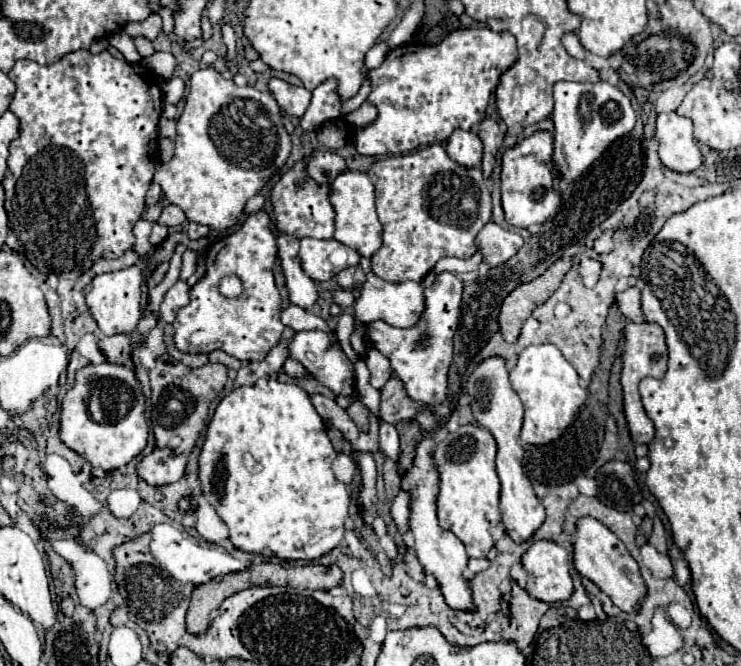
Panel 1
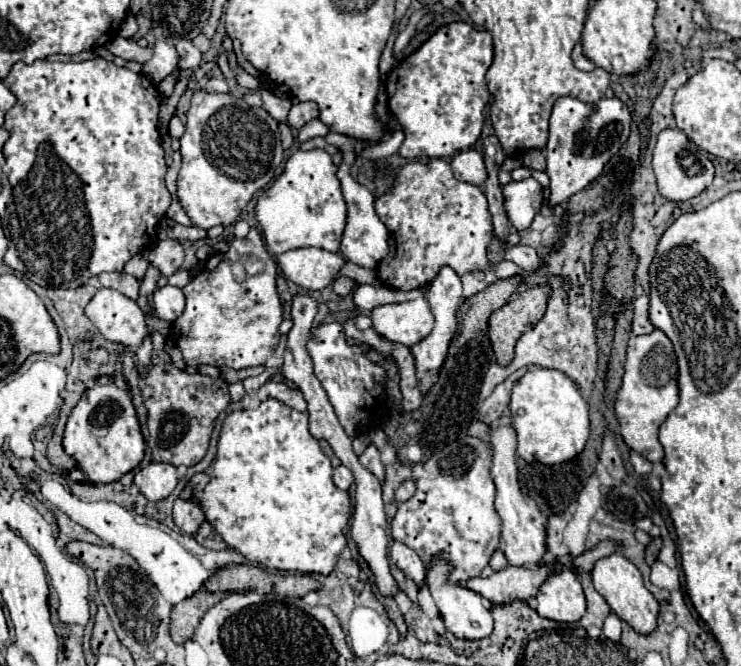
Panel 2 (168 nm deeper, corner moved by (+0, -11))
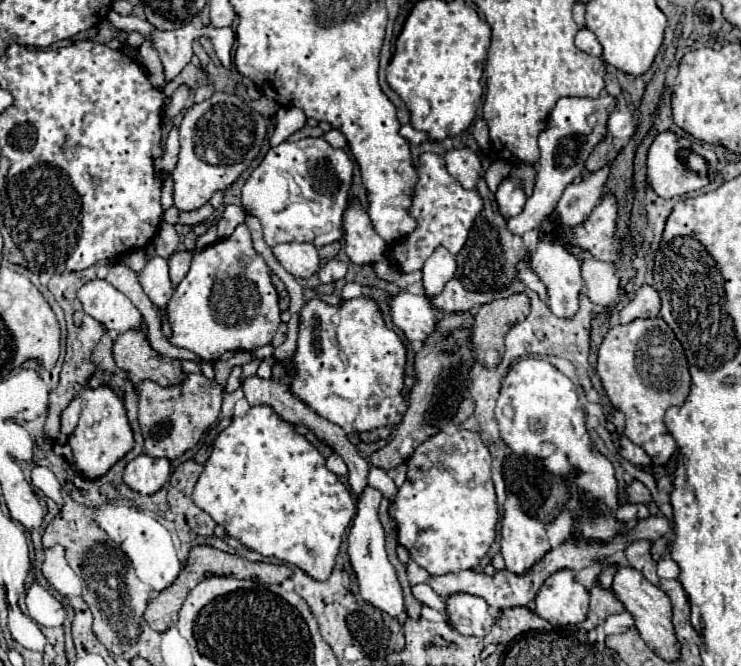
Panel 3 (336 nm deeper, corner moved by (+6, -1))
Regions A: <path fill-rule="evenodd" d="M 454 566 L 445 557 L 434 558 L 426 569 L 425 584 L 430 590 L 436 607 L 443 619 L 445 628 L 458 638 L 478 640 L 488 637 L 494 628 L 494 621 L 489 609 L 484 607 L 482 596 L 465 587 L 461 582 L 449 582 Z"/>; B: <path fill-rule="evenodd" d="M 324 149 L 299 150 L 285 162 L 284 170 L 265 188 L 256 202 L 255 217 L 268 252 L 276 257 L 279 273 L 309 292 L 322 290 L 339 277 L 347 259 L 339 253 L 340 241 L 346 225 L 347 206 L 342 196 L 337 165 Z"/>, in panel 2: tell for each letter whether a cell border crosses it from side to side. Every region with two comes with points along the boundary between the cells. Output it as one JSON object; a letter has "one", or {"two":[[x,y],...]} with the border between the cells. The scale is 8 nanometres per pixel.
{"A":"one","B":{"two":[[338,252],[332,252],[315,246],[306,246],[291,248],[276,257]]}}

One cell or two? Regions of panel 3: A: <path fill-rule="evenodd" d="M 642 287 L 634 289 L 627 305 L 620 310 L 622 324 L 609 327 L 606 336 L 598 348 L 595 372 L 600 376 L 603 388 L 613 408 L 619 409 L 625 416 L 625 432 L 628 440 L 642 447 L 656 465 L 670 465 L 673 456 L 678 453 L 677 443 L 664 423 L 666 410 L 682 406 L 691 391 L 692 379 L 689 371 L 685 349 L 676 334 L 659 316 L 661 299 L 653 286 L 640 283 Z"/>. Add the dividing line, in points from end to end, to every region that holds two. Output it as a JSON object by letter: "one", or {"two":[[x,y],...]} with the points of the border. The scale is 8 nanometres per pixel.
{"A":{"two":[[659,316],[639,317],[622,324]]}}

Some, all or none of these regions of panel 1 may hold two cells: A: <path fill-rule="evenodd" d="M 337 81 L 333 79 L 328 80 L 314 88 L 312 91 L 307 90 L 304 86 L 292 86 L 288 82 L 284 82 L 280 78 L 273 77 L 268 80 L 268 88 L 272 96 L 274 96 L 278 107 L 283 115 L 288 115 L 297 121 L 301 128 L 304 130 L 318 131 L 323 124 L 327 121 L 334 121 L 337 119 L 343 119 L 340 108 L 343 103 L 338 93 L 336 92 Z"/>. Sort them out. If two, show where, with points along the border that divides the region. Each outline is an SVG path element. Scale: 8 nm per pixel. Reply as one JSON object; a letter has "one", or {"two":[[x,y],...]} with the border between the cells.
{"A":{"two":[[311,91],[309,103],[296,120]]}}

